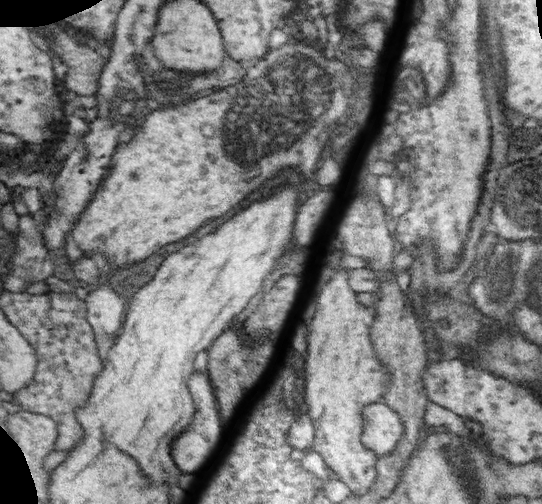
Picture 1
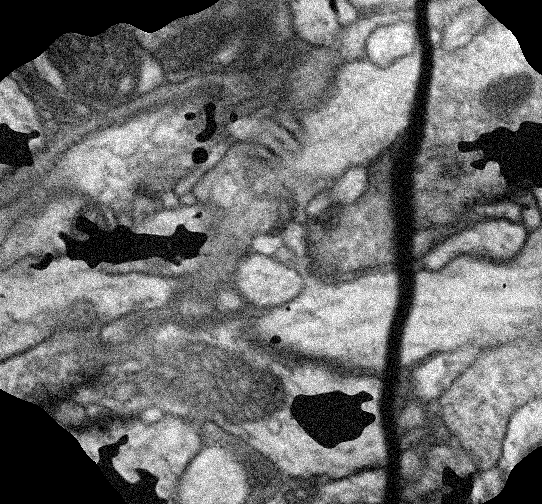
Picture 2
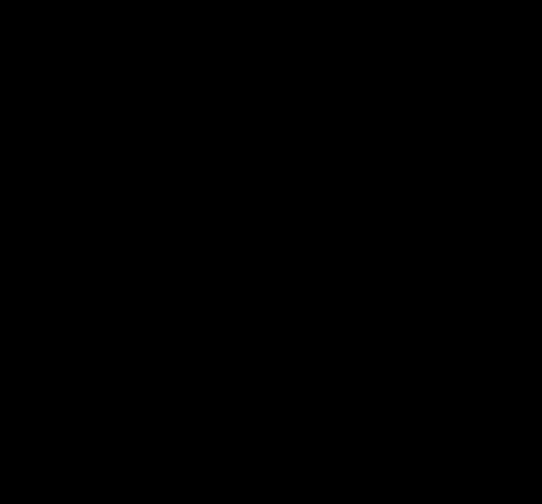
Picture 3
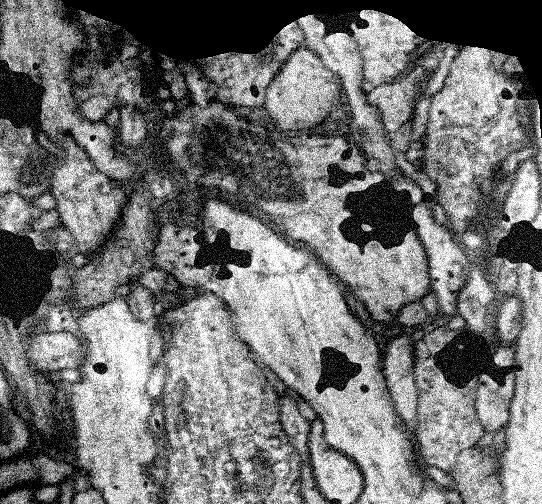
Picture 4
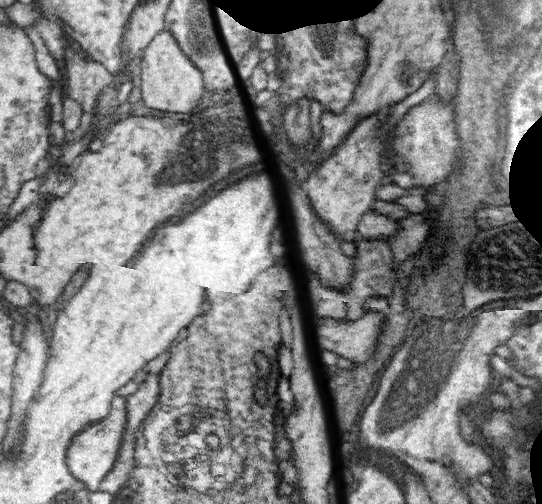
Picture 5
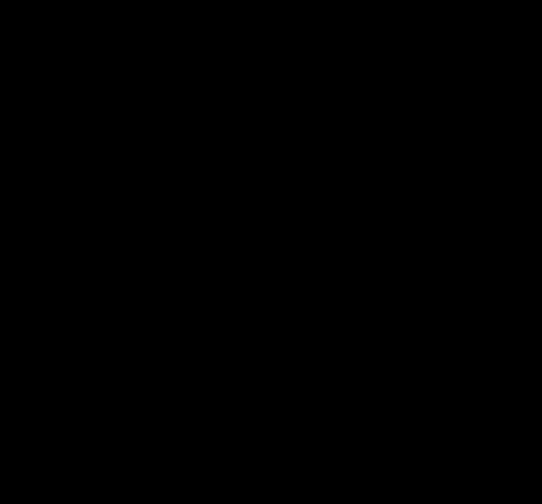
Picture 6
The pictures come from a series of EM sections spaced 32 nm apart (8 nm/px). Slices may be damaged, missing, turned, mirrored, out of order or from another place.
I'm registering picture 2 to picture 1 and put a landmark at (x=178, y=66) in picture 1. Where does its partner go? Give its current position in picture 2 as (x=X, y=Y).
(x=240, y=479)

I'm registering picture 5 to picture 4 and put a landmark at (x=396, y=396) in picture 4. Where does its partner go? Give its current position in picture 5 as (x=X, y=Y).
(x=35, y=372)

